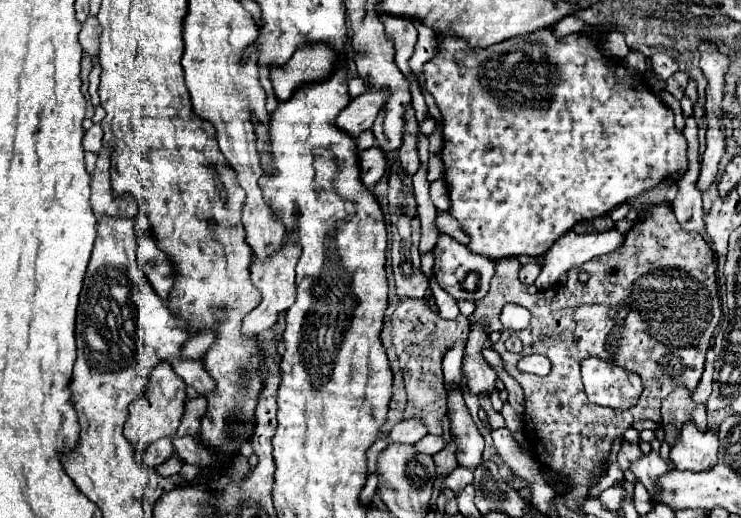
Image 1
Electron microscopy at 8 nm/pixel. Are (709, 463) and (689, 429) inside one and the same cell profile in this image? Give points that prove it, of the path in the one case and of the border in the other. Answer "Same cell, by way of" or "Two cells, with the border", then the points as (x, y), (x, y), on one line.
Same cell, by way of (703, 445)

